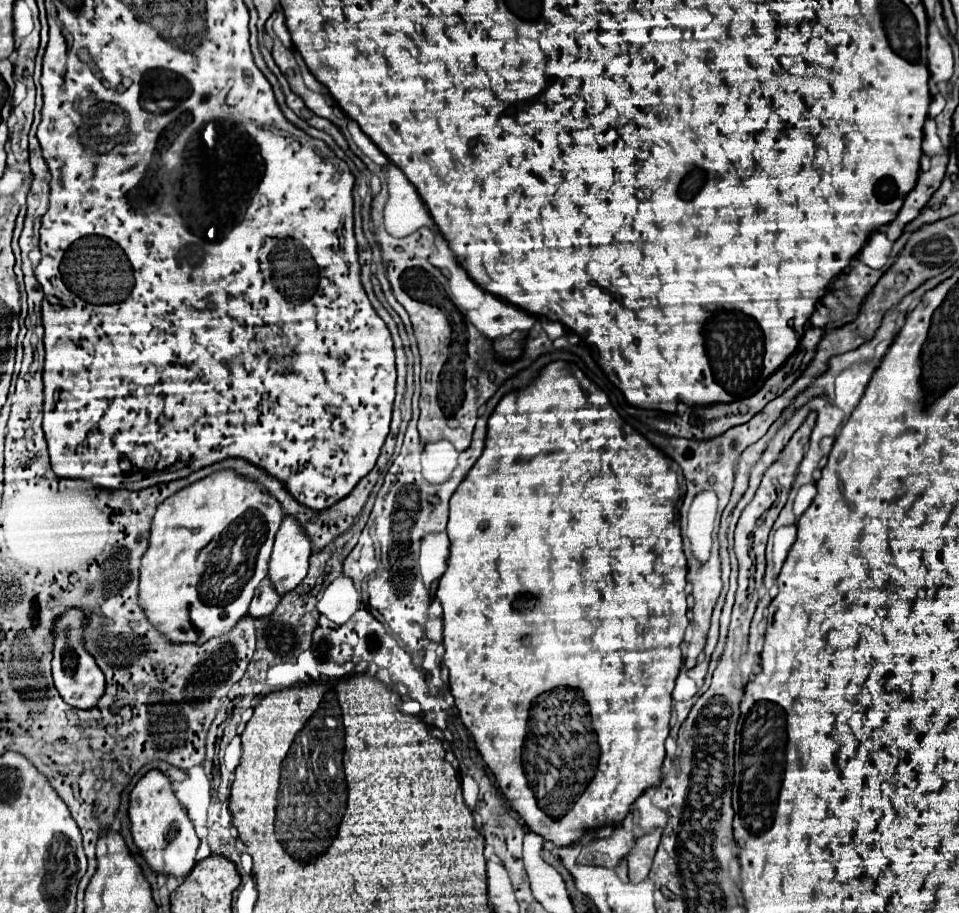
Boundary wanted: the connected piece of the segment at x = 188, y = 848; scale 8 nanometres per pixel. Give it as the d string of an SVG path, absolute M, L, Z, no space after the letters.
M150 769L130 793L130 831L136 847L156 873L186 875L196 865L196 849L200 839L194 831L192 819L178 801L170 777L160 769Z

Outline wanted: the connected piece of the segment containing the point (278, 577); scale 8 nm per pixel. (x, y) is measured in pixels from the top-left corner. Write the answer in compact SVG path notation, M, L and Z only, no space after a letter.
M286 515L276 533L268 571L268 577L280 595L294 589L306 577L310 553L310 537L306 535L296 517Z

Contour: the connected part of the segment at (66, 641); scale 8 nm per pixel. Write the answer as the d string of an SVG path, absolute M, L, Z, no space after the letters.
M70 607L54 621L54 659L52 659L52 677L58 693L66 703L78 709L90 709L96 705L98 697L104 693L104 673L96 665L96 659L86 653L84 631L88 627L88 617L80 607Z

